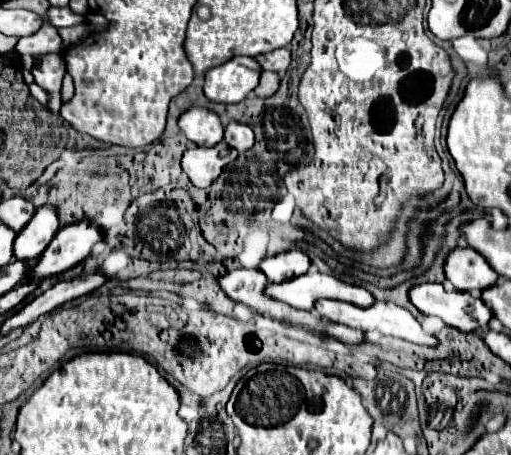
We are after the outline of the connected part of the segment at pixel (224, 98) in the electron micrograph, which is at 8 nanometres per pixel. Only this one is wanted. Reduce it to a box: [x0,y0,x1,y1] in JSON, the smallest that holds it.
[204,57,260,103]

